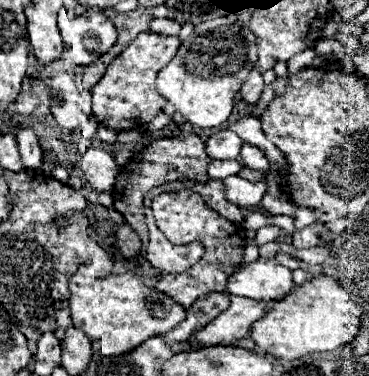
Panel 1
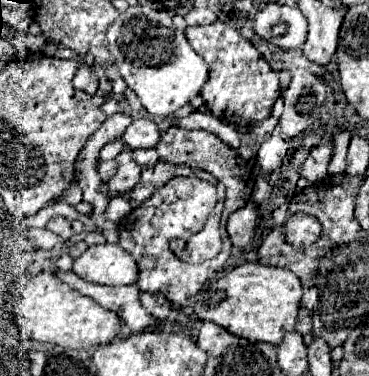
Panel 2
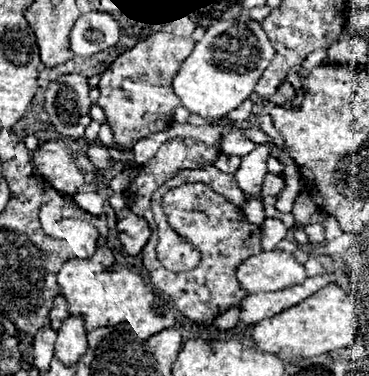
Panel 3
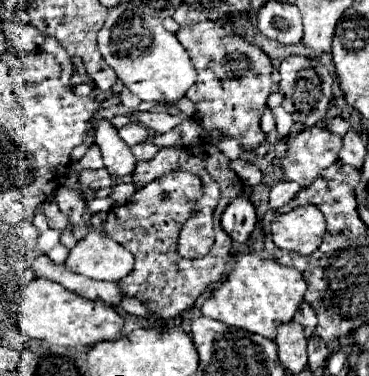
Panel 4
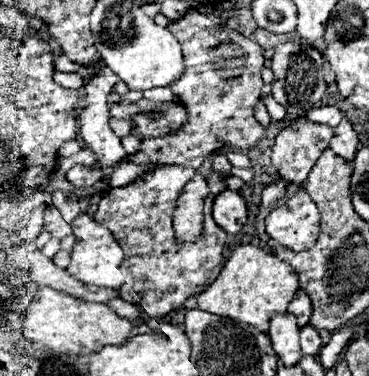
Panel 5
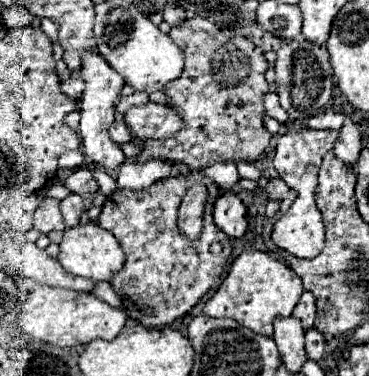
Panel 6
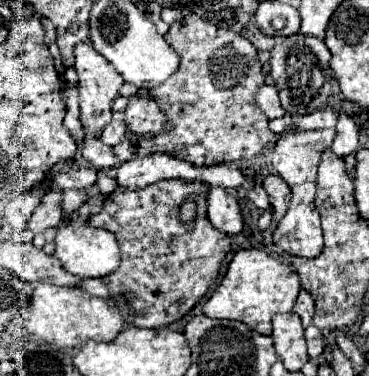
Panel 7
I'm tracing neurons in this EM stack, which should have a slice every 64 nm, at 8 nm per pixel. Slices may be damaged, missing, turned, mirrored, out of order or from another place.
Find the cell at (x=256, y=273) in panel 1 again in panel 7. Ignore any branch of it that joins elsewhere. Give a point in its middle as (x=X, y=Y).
(x=89, y=253)

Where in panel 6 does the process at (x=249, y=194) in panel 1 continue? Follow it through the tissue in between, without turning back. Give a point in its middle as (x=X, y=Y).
(x=103, y=86)

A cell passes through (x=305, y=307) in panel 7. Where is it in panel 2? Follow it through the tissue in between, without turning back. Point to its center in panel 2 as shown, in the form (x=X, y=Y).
(x=304, y=323)

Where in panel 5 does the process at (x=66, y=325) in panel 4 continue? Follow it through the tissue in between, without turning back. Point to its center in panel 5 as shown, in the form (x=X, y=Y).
(x=55, y=320)

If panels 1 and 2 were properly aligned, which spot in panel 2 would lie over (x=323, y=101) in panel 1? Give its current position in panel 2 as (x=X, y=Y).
(x=46, y=92)

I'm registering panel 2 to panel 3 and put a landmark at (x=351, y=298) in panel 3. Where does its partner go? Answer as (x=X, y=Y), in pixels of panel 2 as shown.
(x=23, y=288)

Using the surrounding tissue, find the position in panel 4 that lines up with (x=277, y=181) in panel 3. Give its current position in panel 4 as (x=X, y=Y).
(x=97, y=171)

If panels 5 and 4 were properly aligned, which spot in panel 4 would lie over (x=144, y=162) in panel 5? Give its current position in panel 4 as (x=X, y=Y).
(x=150, y=169)

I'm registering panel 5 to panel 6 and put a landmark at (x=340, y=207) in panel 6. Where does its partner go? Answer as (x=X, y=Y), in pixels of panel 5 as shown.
(x=334, y=200)

